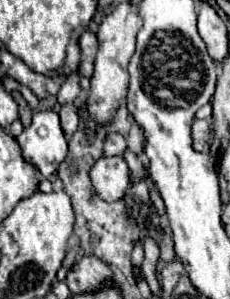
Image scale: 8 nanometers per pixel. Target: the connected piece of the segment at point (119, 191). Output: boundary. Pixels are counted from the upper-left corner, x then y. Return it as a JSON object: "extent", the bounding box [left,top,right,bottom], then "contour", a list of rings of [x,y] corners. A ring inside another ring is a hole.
{"extent":[90,157,130,203],"contour":[[[100,157],[90,169],[90,181],[100,199],[112,203],[126,195],[130,171],[122,157]]]}

